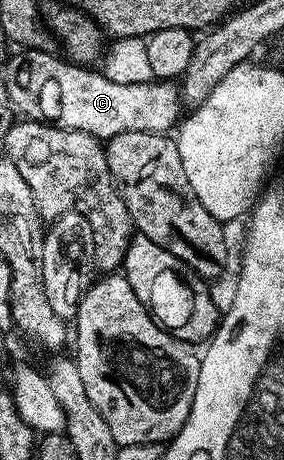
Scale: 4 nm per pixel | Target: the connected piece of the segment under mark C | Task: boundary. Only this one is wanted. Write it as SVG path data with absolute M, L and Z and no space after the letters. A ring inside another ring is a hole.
M62 57L50 67L50 75L56 80L53 94L60 101L56 123L64 130L82 130L98 140L107 141L128 130L169 132L177 128L184 115L182 92L174 81L120 84L110 81L101 70Z

